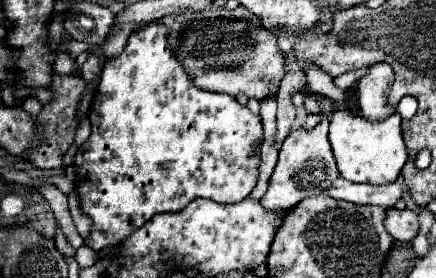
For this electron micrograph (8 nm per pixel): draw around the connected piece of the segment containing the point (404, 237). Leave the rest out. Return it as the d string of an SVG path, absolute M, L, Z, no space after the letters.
M387 207L385 209L385 229L389 231L389 235L395 241L411 241L411 237L415 237L415 229L419 225L415 211L399 211L395 207Z

